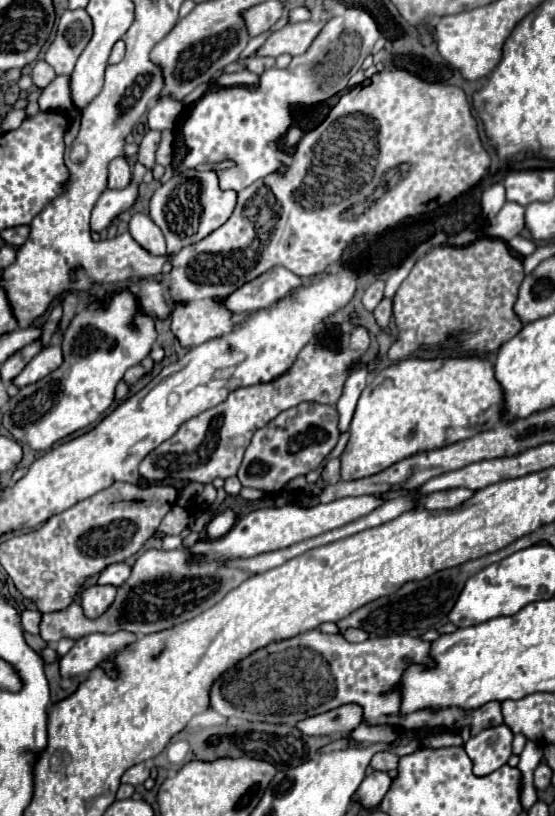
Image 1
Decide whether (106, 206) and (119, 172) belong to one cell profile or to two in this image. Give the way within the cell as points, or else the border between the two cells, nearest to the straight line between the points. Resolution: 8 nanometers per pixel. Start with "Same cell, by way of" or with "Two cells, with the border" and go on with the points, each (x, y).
Two cells, with the border (108, 187), (112, 189), (125, 188), (125, 186), (129, 184), (132, 178), (132, 164)

